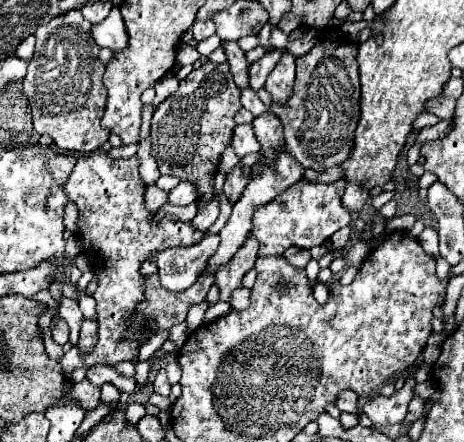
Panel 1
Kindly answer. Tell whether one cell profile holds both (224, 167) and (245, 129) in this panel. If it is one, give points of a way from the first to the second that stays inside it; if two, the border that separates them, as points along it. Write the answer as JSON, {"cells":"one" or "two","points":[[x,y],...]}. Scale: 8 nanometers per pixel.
{"cells":"two","points":[[231,144],[234,147],[236,154],[241,159]]}

